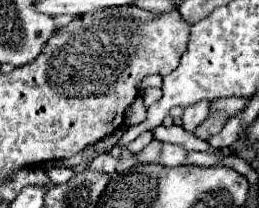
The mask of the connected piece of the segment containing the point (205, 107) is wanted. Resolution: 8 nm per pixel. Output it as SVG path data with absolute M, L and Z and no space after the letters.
M201 100L201 102L195 102L195 104L187 106L185 112L183 112L183 118L181 118L183 120L183 128L187 132L193 132L195 126L199 126L207 118L209 108L211 108L211 100Z

